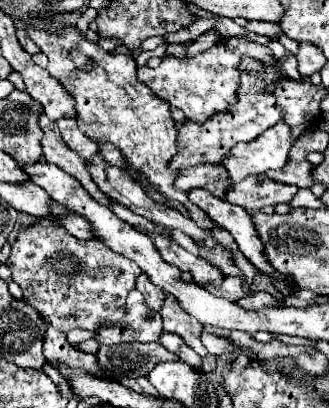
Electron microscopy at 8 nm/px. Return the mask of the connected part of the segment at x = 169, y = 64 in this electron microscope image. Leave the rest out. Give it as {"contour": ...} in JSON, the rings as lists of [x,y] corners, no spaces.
{"contour":[[[221,38],[213,48],[197,54],[195,58],[173,58],[165,56],[163,62],[157,68],[143,66],[139,68],[137,76],[141,82],[145,82],[161,100],[169,102],[171,108],[179,108],[185,112],[187,120],[191,122],[205,122],[217,112],[229,110],[237,102],[237,90],[241,88],[241,70],[239,64],[243,56],[249,56],[253,60],[259,60],[265,68],[271,68],[273,52],[253,40],[245,38]]]}

